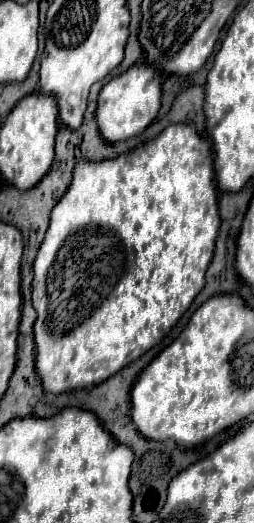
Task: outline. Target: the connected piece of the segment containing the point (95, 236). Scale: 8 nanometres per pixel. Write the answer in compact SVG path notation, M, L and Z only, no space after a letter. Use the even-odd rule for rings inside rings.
M168 125L156 139L136 147L130 153L124 153L116 159L106 159L100 163L92 161L80 161L74 169L74 179L64 193L64 197L58 201L58 205L52 209L50 227L46 231L46 237L38 249L38 257L34 261L34 281L32 281L32 303L38 313L38 319L34 323L34 341L36 341L36 373L42 381L42 387L46 393L64 393L70 389L82 389L90 385L98 385L106 381L108 377L116 375L120 369L142 357L146 351L150 351L154 345L158 345L170 329L176 325L176 321L184 315L184 311L190 307L194 297L202 291L206 283L206 269L214 255L214 241L218 237L220 217L218 217L218 203L216 203L216 183L214 169L212 169L212 147L206 139L202 139L192 125Z

